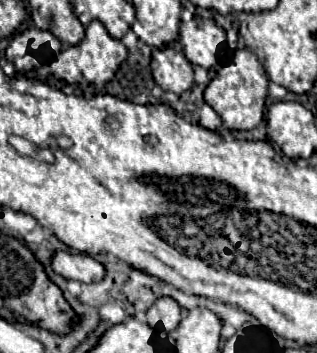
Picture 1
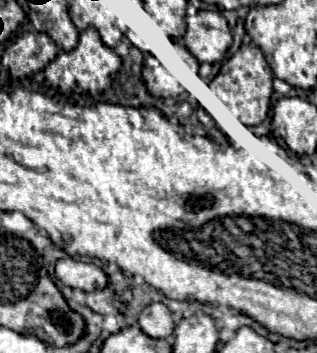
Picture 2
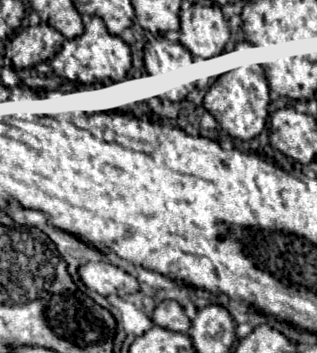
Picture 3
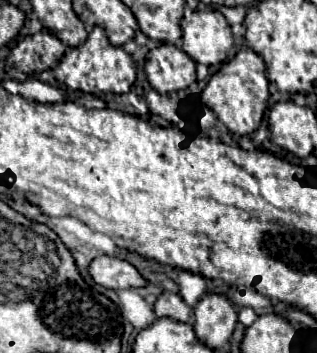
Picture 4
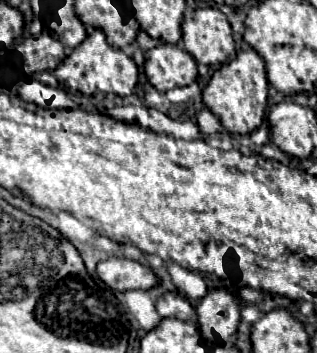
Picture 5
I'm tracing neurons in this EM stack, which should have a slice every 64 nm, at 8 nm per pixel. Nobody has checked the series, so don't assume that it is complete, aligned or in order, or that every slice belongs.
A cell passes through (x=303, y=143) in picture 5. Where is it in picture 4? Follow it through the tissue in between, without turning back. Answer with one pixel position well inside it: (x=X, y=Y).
(x=296, y=129)

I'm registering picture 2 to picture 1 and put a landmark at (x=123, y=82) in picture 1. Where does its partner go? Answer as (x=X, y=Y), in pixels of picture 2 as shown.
(x=116, y=89)

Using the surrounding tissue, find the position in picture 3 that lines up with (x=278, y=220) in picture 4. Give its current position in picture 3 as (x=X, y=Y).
(x=279, y=227)

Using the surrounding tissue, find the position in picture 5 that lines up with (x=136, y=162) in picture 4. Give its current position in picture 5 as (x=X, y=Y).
(x=136, y=162)

